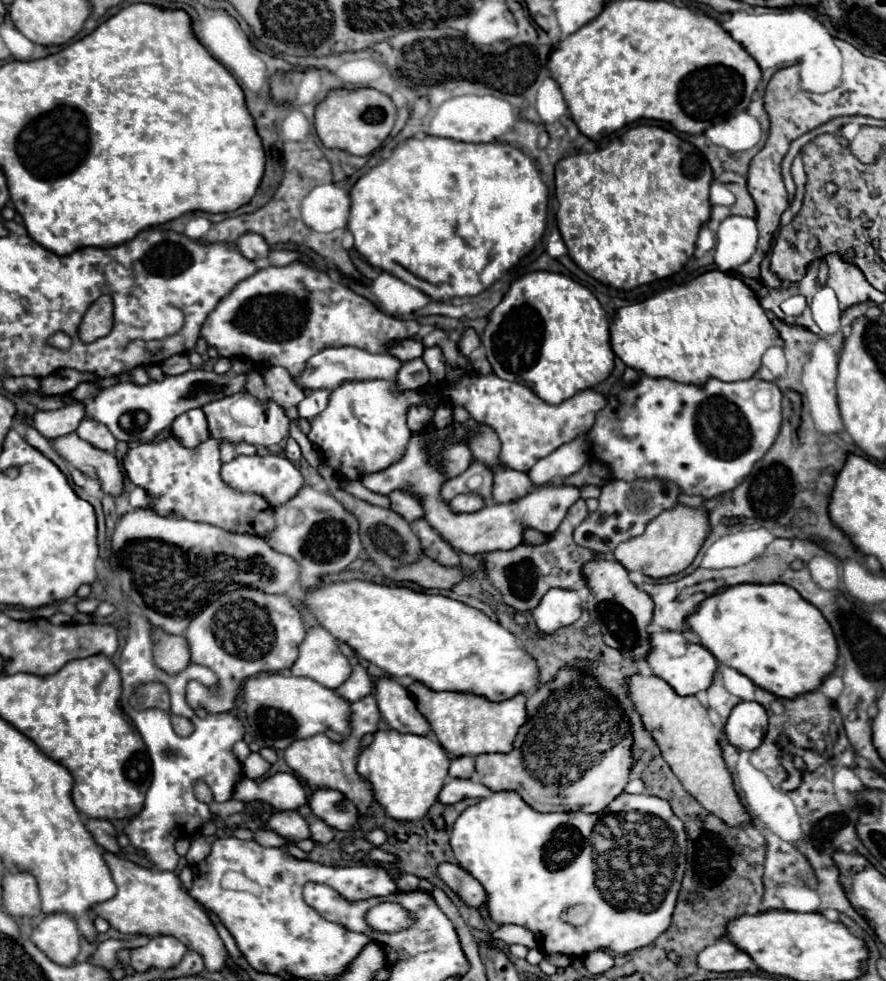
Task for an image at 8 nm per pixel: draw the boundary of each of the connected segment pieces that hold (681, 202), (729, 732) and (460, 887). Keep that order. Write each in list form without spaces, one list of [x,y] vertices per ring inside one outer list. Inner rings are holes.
[[[637,126],[637,128],[630,128],[622,136],[614,138],[601,150],[565,156],[555,164],[555,196],[559,200],[557,226],[559,226],[559,232],[563,236],[565,246],[569,250],[569,256],[575,260],[575,264],[581,270],[585,270],[589,276],[593,276],[595,280],[599,280],[607,286],[613,286],[619,290],[633,290],[641,284],[651,284],[655,280],[661,280],[661,278],[667,278],[667,276],[679,272],[685,266],[685,262],[693,256],[699,228],[703,222],[709,220],[709,214],[711,214],[711,204],[709,204],[711,182],[713,182],[711,166],[705,160],[705,156],[693,144],[681,140],[677,134],[673,134],[671,130],[665,130],[661,126]]]
[[[739,702],[725,724],[727,740],[739,750],[755,750],[767,732],[767,710],[759,702]]]
[[[439,864],[439,878],[455,890],[469,906],[483,906],[487,902],[485,888],[461,866],[457,864]]]

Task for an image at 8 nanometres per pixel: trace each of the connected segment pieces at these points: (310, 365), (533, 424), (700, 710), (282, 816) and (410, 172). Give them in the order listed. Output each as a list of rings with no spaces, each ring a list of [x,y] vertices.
[[[325,348],[307,362],[305,370],[297,378],[297,384],[301,388],[311,388],[311,390],[321,390],[321,388],[335,390],[339,384],[351,382],[351,380],[391,380],[397,376],[401,366],[403,362],[391,356],[389,352],[371,354],[359,348]]]
[[[469,372],[463,374],[457,382],[445,382],[437,390],[437,396],[443,402],[453,402],[455,406],[463,406],[477,422],[489,424],[495,428],[501,440],[501,454],[499,464],[503,468],[529,472],[531,466],[549,456],[561,444],[571,442],[575,436],[589,432],[595,422],[595,416],[601,408],[605,408],[607,400],[603,394],[585,388],[577,392],[573,398],[561,404],[547,404],[543,402],[531,388],[519,382],[507,382],[495,374],[477,374]]]
[[[631,676],[627,680],[631,698],[643,716],[645,728],[653,734],[661,748],[665,762],[671,766],[673,774],[681,780],[683,788],[711,814],[723,818],[729,826],[751,824],[751,816],[741,804],[731,772],[723,760],[723,750],[719,746],[721,730],[711,724],[707,708],[695,696],[679,696],[665,680],[659,676]]]
[[[275,812],[271,816],[271,820],[267,822],[267,826],[271,830],[275,830],[279,836],[291,840],[291,842],[299,842],[309,838],[309,826],[307,822],[297,814],[297,812]]]
[[[425,136],[425,138],[409,138],[401,142],[393,154],[377,164],[375,168],[369,170],[369,174],[361,176],[350,192],[351,207],[347,228],[354,237],[354,247],[367,258],[367,262],[375,268],[381,268],[399,280],[419,288],[434,301],[451,300],[455,297],[473,297],[487,290],[495,280],[499,280],[511,266],[515,266],[525,254],[533,250],[533,246],[541,240],[545,232],[545,222],[547,222],[547,186],[539,176],[539,170],[535,168],[533,160],[519,148],[503,142],[489,142],[489,144],[467,144],[467,142],[457,142],[457,140],[447,140],[439,136]]]

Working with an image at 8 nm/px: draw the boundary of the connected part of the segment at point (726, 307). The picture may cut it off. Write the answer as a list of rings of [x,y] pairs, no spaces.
[[[721,270],[703,272],[685,284],[669,286],[643,302],[619,308],[611,318],[609,342],[625,366],[645,376],[669,378],[673,382],[695,386],[703,386],[709,378],[721,382],[749,380],[761,368],[761,356],[765,350],[771,346],[783,346],[779,332],[767,318],[755,292],[741,278]]]

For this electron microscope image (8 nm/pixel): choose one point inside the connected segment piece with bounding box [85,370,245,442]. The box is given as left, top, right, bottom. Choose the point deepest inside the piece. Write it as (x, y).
(133, 413)

